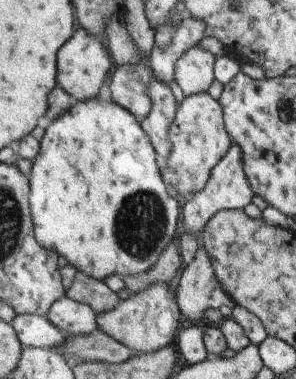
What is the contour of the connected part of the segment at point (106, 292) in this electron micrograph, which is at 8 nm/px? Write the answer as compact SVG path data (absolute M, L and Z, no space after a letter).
M83 271L75 273L74 281L66 295L81 303L88 303L98 315L115 309L121 303L119 295L111 291L105 282L93 279Z

